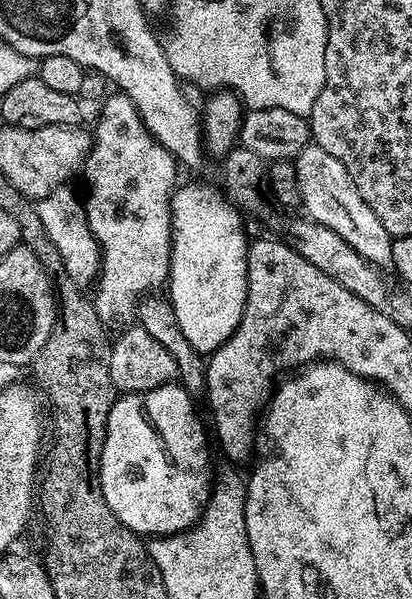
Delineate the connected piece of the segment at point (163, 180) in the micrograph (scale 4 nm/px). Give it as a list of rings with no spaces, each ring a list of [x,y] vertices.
[[[113,92],[101,106],[97,131],[94,129],[91,134],[93,147],[89,149],[83,167],[83,175],[89,181],[89,198],[84,199],[85,214],[89,218],[91,232],[101,245],[101,273],[95,283],[95,305],[102,320],[117,318],[124,310],[132,311],[138,305],[140,294],[147,293],[152,286],[165,282],[169,277],[169,257],[173,255],[171,199],[178,185],[179,163],[168,150],[137,150],[137,130],[139,119],[133,101],[125,94]]]

